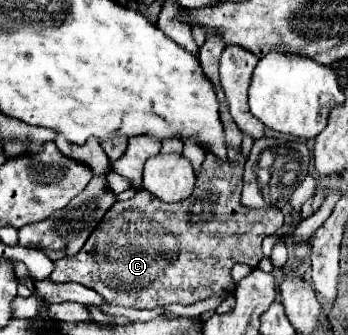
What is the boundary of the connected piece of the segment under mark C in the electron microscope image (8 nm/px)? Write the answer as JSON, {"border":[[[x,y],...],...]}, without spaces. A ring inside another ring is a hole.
{"border":[[[208,36],[206,44],[202,46],[198,60],[206,72],[206,76],[212,80],[216,88],[216,96],[220,102],[220,118],[226,132],[226,146],[228,146],[228,160],[220,162],[216,156],[206,156],[202,170],[196,178],[196,186],[190,198],[186,198],[180,204],[166,204],[160,202],[156,196],[152,196],[146,190],[140,190],[134,198],[126,202],[116,202],[106,216],[100,220],[96,230],[90,234],[88,242],[82,246],[82,250],[74,256],[64,256],[54,262],[54,272],[50,276],[52,282],[76,282],[86,288],[96,290],[106,302],[116,306],[128,306],[128,308],[158,308],[166,304],[194,304],[208,296],[220,296],[224,290],[234,290],[234,282],[230,276],[230,270],[234,264],[244,262],[252,268],[258,266],[262,260],[262,240],[266,236],[276,234],[284,226],[284,214],[278,208],[266,208],[266,210],[252,210],[240,204],[240,190],[242,190],[242,174],[244,174],[244,156],[240,152],[242,134],[238,132],[236,122],[232,120],[226,104],[226,96],[218,82],[218,60],[224,50],[224,42],[220,36]]]}

